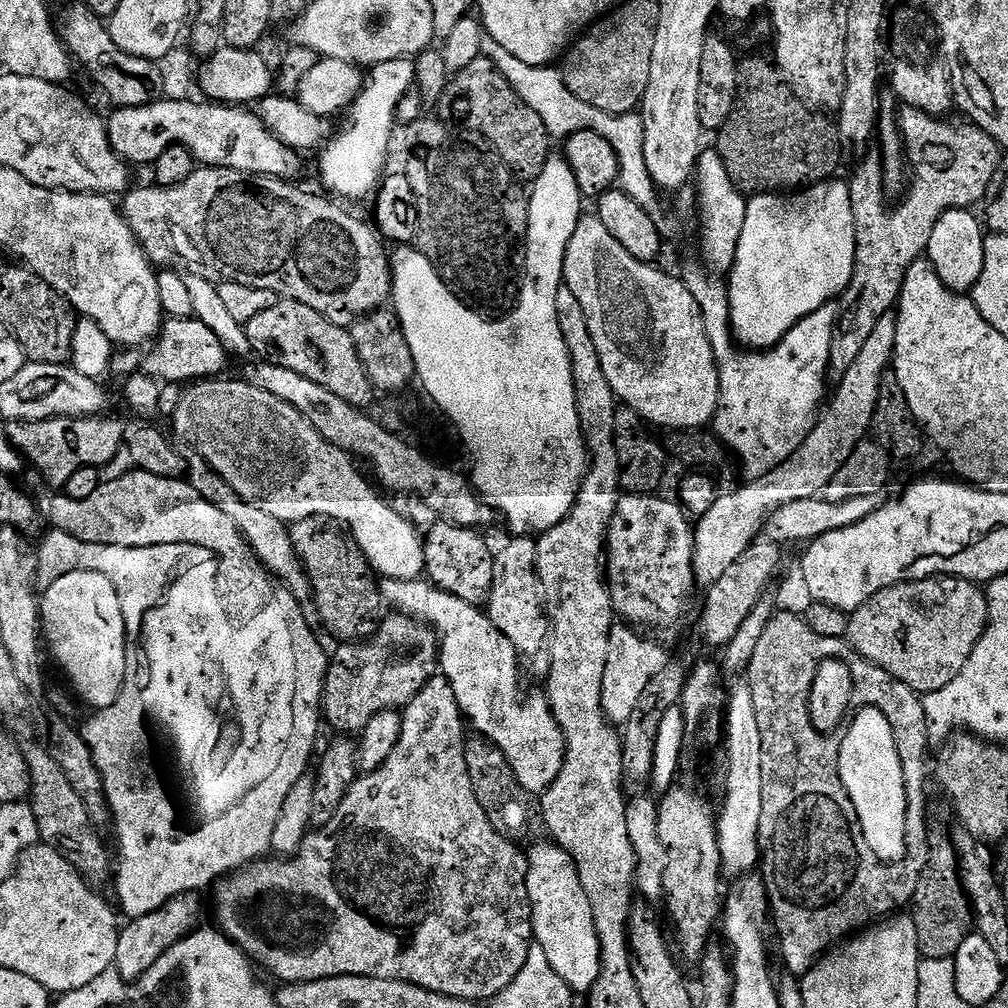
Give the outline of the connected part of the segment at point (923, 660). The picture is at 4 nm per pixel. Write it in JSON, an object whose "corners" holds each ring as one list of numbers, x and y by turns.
{"corners":[[937,576,926,580,907,580,904,584,895,584,874,594,874,598,851,613,846,639,861,657,895,679,909,684,917,693,927,694,942,690,942,686,958,678,987,625,988,598,979,583,955,576]]}

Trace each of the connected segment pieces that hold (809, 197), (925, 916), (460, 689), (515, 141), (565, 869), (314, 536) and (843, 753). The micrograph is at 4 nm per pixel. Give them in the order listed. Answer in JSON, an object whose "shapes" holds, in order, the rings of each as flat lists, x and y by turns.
{"shapes":[[[827,178,799,190,762,192,748,200,736,260,726,280,732,314,730,328,741,345,752,350,775,348,799,320,847,290,856,265,856,223,847,183,836,179]],[[933,835,928,850,928,864,920,875,914,901,914,917,918,930,920,955,926,960,946,960,956,955,962,942,974,932,972,903,964,892,960,878,960,862,951,839]],[[427,579,388,580,386,596,400,607,397,609,401,613,425,621,436,629,442,641,438,668,452,683,467,723,471,727,473,724,479,735,497,744,502,754,506,754,525,793,543,794,564,766,564,732,545,693,545,697,540,692,524,696,520,689,521,657,510,638,496,628,487,611,443,592]],[[481,54,458,73,454,84,464,91,464,96,468,99,468,112,472,115,471,123,475,131,484,135,489,144,503,155,508,167,515,171,517,177,539,176,550,158,551,152,548,151,554,144,553,137,546,130,546,122,542,122,542,118,534,114,532,107,512,89,496,63]],[[555,842,536,844,527,849,528,857,528,897,532,903,532,935,535,943,546,952,550,966,557,971,570,986,573,993,587,994,592,990,592,983,600,973,600,939,594,926,594,914,590,906,590,898,586,898,586,890,580,881,576,863,568,853]],[[311,516,295,521,290,531,311,587,316,587,320,618,337,636,337,641,363,642,374,635,386,615,386,596,381,585,380,588,376,585,377,577,370,571,363,552,350,539,349,529,341,521,331,520,328,516]],[[864,706,852,720,848,737,839,741,840,777,854,802,866,846,879,860,896,862,905,855,908,802,895,732,880,708]]]}

